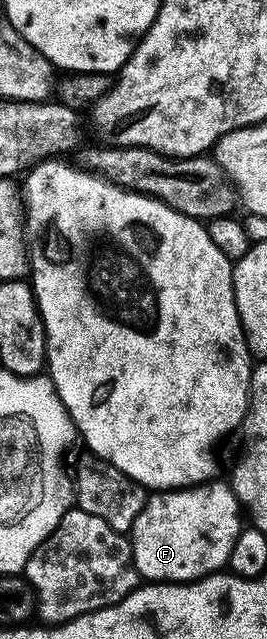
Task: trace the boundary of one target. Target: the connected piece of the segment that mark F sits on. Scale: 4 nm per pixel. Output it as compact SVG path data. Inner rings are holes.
M208 481L193 487L177 487L148 494L129 532L131 556L144 580L153 583L192 583L195 579L222 572L230 564L233 545L241 530L241 508L230 482L219 482Z

